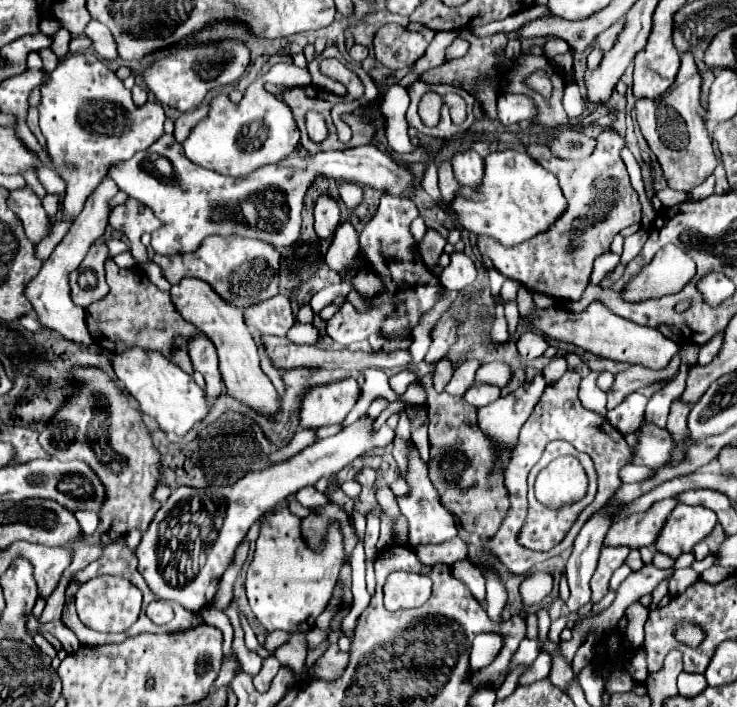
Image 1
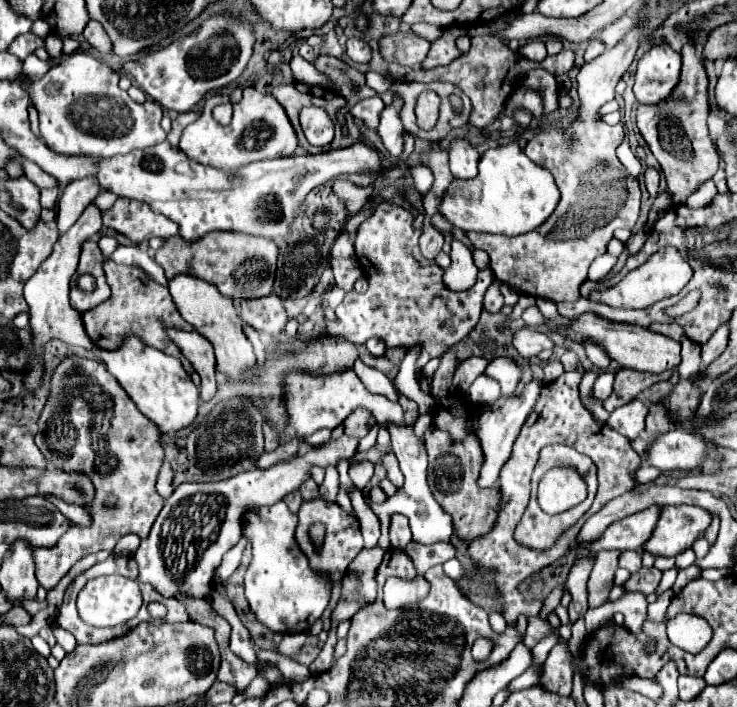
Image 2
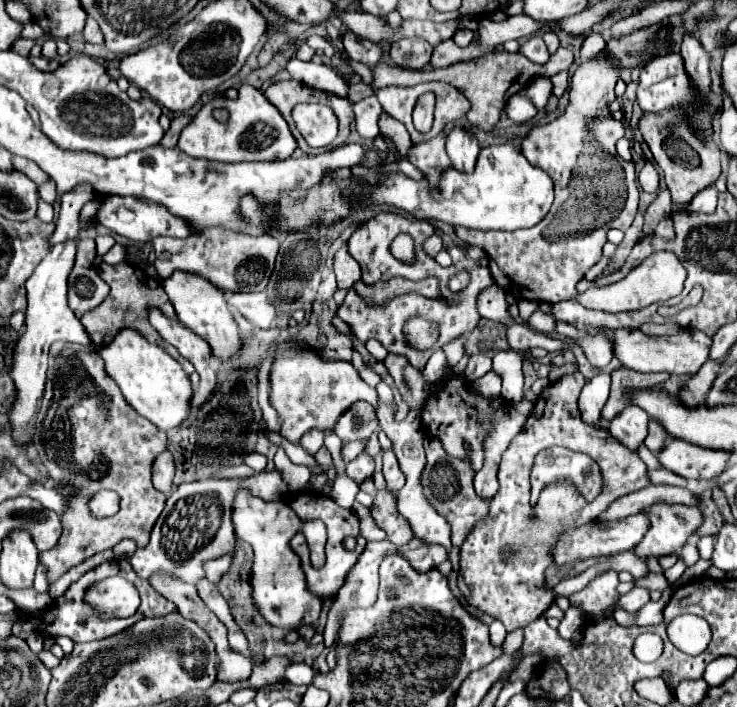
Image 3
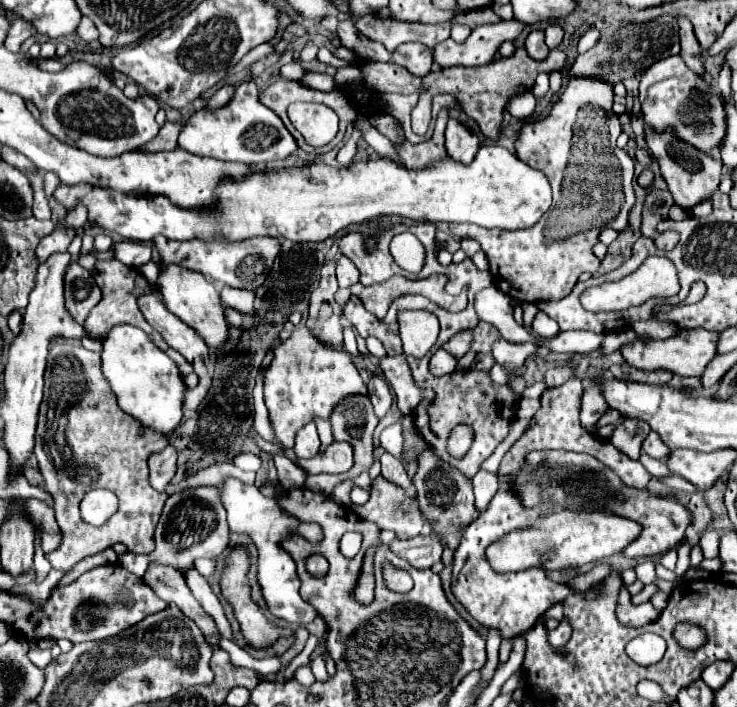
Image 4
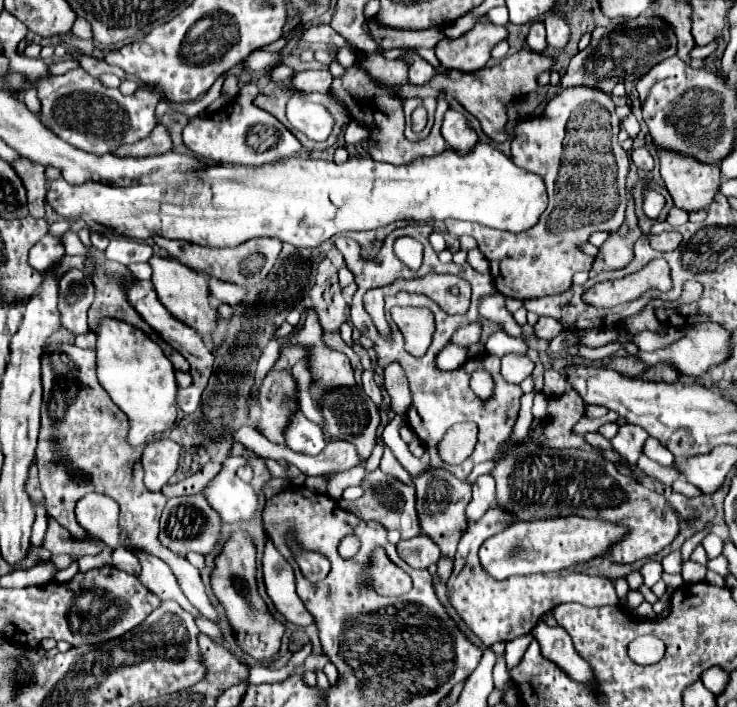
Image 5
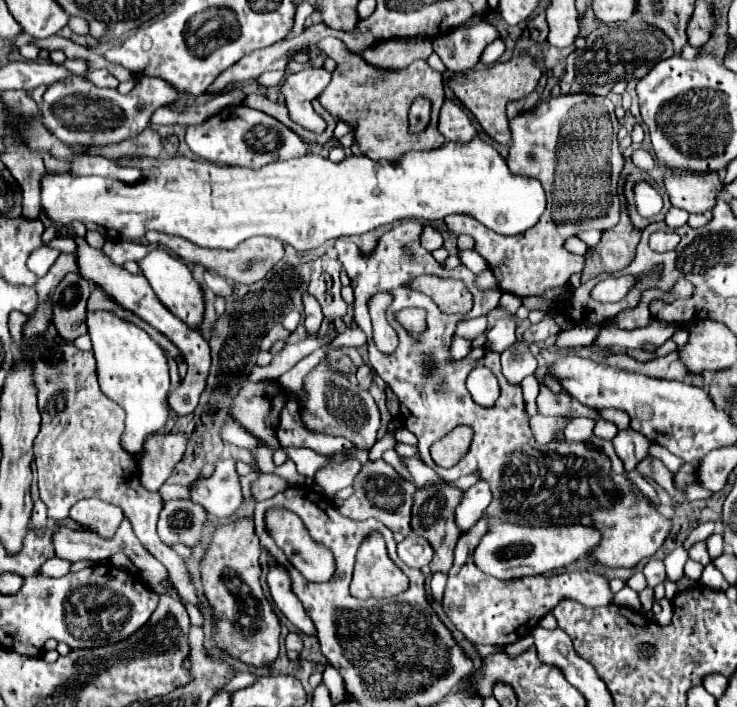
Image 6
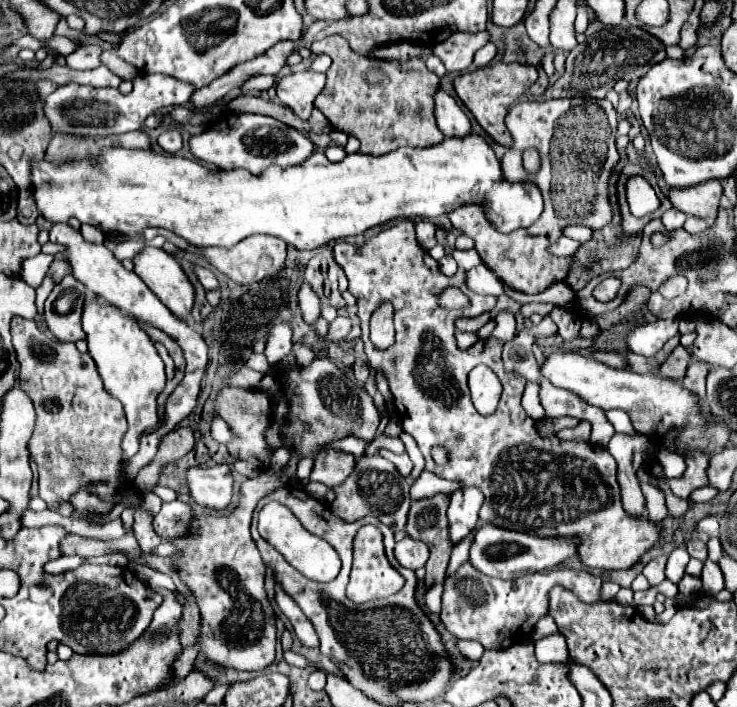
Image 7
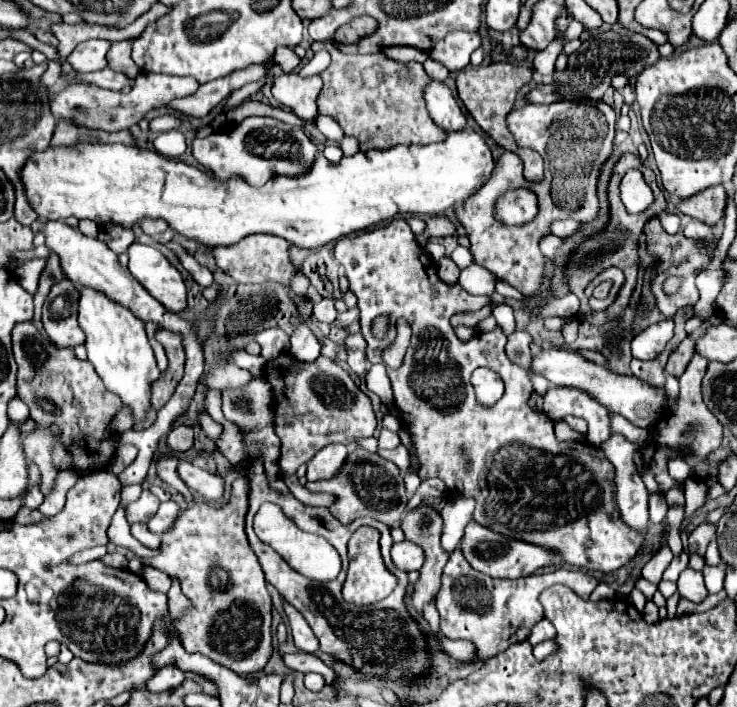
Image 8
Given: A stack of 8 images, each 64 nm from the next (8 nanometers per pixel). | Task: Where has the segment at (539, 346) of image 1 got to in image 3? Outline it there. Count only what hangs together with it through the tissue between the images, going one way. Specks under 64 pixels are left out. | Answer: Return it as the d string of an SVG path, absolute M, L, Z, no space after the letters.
M518 324L508 326L508 342L518 352L528 352L530 348L546 348L548 352L556 352L564 348L560 340L554 340L542 332L536 332L530 326L518 326Z

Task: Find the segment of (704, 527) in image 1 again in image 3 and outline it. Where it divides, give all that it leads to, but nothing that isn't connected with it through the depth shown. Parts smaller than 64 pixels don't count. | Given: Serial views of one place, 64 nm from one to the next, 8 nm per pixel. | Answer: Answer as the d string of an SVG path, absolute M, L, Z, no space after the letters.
M656 504L644 510L644 514L650 516L650 530L634 548L642 558L678 552L704 522L700 508L684 504Z

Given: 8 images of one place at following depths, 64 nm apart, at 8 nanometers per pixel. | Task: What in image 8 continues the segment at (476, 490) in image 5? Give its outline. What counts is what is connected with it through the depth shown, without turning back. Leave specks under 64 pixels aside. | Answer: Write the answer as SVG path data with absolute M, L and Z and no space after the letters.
M456 496L456 500L444 498L444 502L440 498L424 498L424 504L434 504L434 508L440 510L440 514L444 518L442 546L444 546L444 550L452 552L460 544L460 540L464 536L464 528L472 522L472 512L476 508L476 500L462 498L462 496Z

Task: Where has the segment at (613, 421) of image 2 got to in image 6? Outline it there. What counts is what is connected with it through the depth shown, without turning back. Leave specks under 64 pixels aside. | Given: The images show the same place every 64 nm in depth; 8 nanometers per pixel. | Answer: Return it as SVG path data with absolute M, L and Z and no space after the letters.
M628 428L628 430L620 430L620 432L614 436L612 444L614 444L616 454L622 458L624 468L626 468L626 470L634 470L636 464L638 464L642 458L648 456L650 440L648 440L644 434L640 434L640 432Z

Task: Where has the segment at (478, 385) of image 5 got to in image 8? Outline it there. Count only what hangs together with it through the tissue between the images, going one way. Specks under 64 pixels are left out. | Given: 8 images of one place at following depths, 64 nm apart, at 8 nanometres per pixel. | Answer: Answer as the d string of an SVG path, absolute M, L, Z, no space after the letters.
M476 368L472 372L472 378L470 378L472 386L474 386L474 392L476 392L476 400L480 406L484 408L490 408L494 406L500 398L502 398L502 392L504 392L504 382L502 378L492 372L490 368Z

